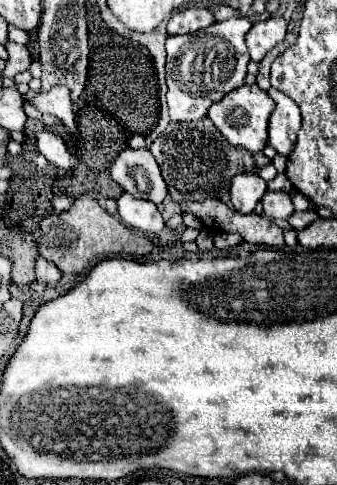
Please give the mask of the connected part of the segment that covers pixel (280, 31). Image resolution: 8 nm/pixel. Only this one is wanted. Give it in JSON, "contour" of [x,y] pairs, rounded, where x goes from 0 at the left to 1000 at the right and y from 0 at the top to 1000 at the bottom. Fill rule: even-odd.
{"contour":[[[837,33],[760,45],[730,70],[730,95],[742,120],[754,128],[772,128],[795,103],[807,103],[825,87],[843,82],[843,74],[849,74],[849,41]]]}

